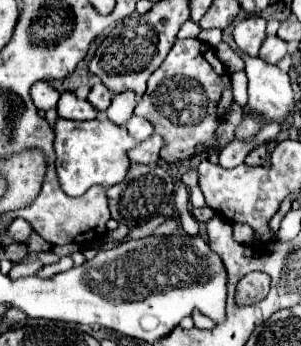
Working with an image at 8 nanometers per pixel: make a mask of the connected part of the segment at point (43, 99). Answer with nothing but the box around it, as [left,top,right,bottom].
[31,82,59,110]

